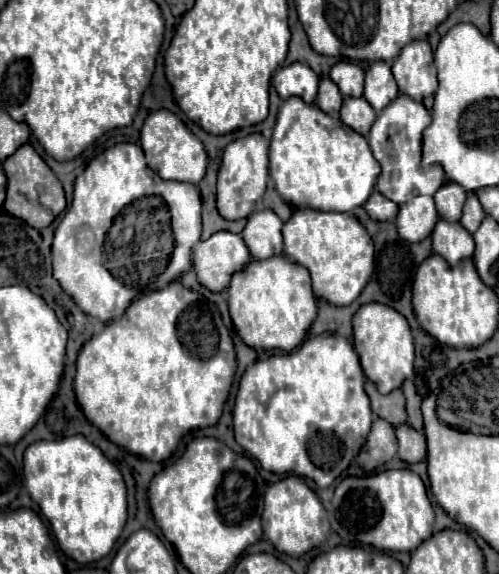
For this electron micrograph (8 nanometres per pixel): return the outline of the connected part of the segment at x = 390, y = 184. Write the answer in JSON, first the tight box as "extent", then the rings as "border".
{"extent":[368,94,446,204],"border":[[[400,94],[374,120],[374,126],[368,136],[368,144],[374,152],[374,158],[382,166],[376,186],[392,202],[402,204],[418,194],[434,194],[438,186],[442,186],[446,180],[446,174],[440,164],[422,168],[422,132],[430,124],[430,118],[432,112],[422,102],[416,102],[410,96]]]}

